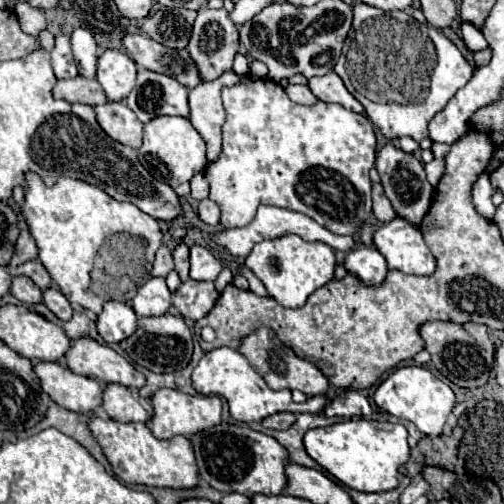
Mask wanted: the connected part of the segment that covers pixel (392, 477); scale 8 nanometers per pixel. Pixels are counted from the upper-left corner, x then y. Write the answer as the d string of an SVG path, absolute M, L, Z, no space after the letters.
M365 418L313 428L305 434L305 448L329 474L359 492L385 492L397 488L399 466L409 460L407 428L403 424L373 422Z

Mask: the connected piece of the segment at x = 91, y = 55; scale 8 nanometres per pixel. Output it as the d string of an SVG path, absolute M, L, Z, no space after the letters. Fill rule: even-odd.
M77 28L71 34L71 46L73 46L73 56L79 66L79 74L83 78L95 78L95 66L97 66L97 44L91 36L91 32Z

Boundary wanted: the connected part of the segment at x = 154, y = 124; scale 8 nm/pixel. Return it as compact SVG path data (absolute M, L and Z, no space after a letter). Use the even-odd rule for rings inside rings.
M157 116L155 120L145 124L143 130L143 144L139 148L139 162L155 176L173 188L183 182L189 182L197 172L203 172L207 158L205 158L205 144L199 132L191 128L191 122L181 116Z

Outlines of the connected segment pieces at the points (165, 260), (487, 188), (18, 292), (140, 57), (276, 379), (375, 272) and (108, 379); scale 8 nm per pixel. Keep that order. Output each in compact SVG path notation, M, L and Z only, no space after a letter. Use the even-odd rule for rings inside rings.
M163 244L163 246L157 250L157 256L155 256L155 262L153 262L151 276L167 278L167 274L169 274L171 270L173 270L173 256L171 256L171 250Z
M483 172L483 176L479 176L479 180L475 182L475 188L473 188L473 204L475 204L475 210L487 220L491 220L495 214L495 206L491 202L493 192L495 190L489 182L489 174Z
M25 276L13 278L11 294L23 304L39 304L43 300L43 292L35 288L35 284L31 284L31 280L27 280Z
M131 32L123 34L121 44L131 60L145 70L173 76L187 88L195 88L197 84L201 84L199 72L195 72L195 64L191 64L191 56L187 50L171 50L145 34Z
M259 328L259 332L253 332L251 336L247 336L239 352L249 360L249 364L263 376L267 386L273 390L283 390L283 388L299 390L307 396L327 394L329 380L319 372L319 368L315 368L315 364L307 360L299 360L299 356L295 356L285 344L279 344L279 340L275 340L275 334L267 328Z
M365 246L349 250L345 258L345 268L351 274L359 276L363 284L371 284L371 286L379 286L389 270L385 256L379 250L365 248Z
M91 338L75 340L63 360L71 372L95 378L103 384L121 384L127 388L141 388L145 384L145 376L121 354Z

